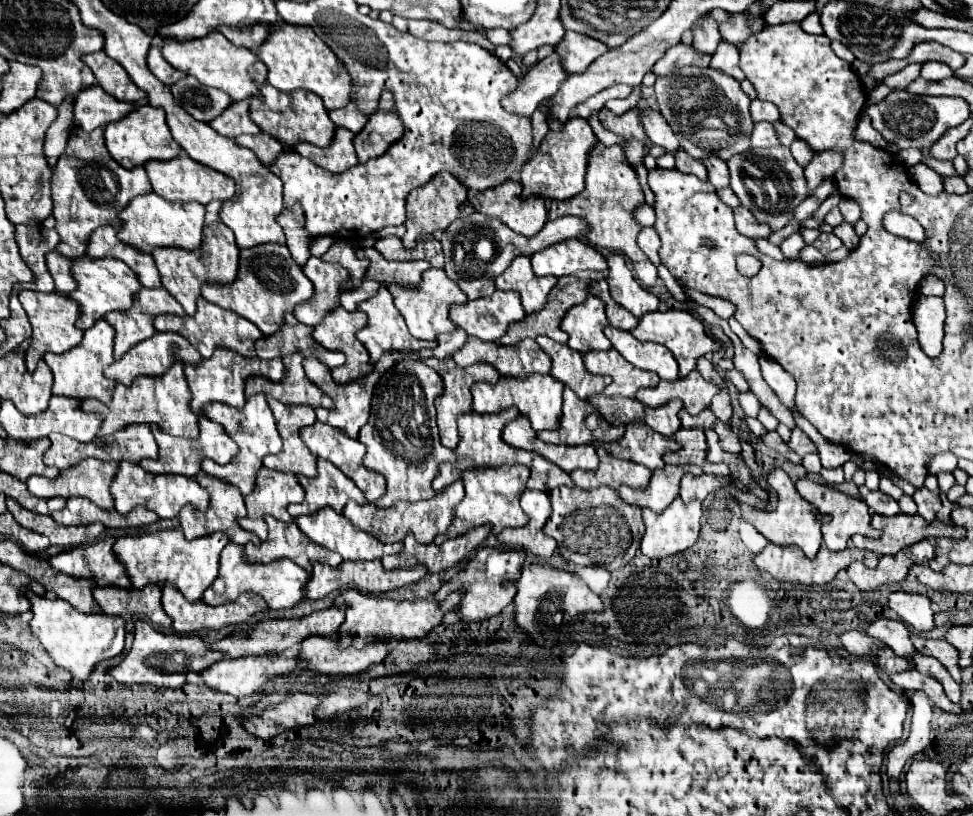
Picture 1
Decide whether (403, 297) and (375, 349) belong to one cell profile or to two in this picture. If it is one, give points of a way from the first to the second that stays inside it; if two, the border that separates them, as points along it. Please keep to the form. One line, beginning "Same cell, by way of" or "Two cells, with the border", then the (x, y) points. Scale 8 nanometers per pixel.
Two cells, with the border (387, 285), (396, 308), (404, 317), (411, 337), (437, 341)

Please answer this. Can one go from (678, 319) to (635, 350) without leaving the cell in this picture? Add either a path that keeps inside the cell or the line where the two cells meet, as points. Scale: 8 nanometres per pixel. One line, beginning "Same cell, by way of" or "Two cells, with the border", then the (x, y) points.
Two cells, with the border (631, 331), (632, 336), (638, 340), (644, 342), (654, 341), (656, 344), (666, 346), (678, 363), (679, 377)

